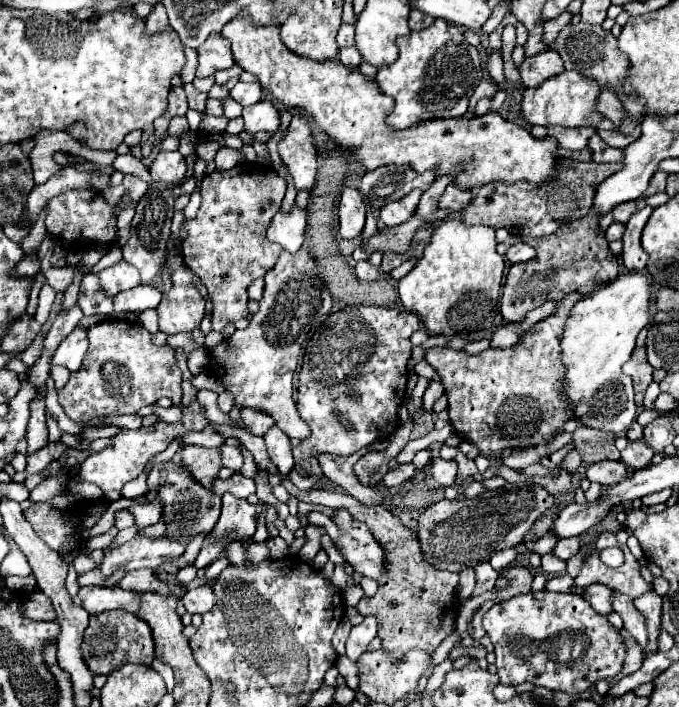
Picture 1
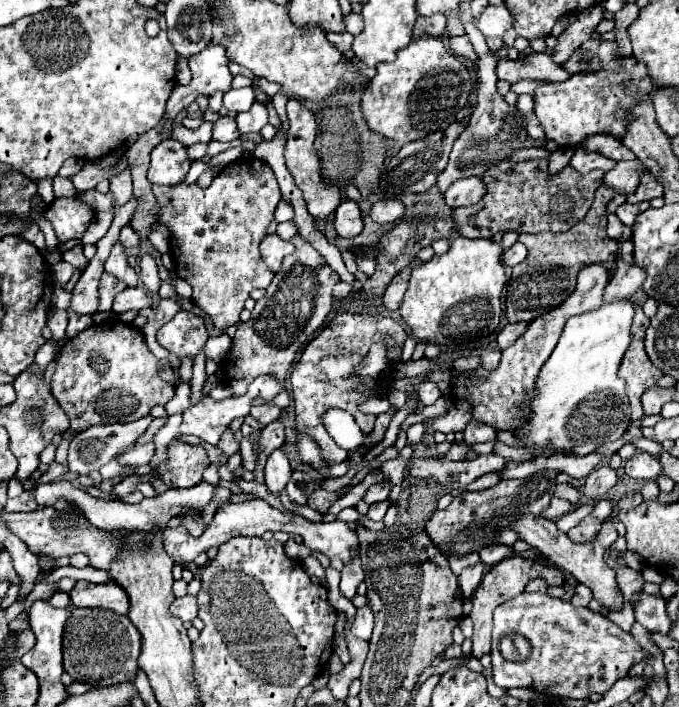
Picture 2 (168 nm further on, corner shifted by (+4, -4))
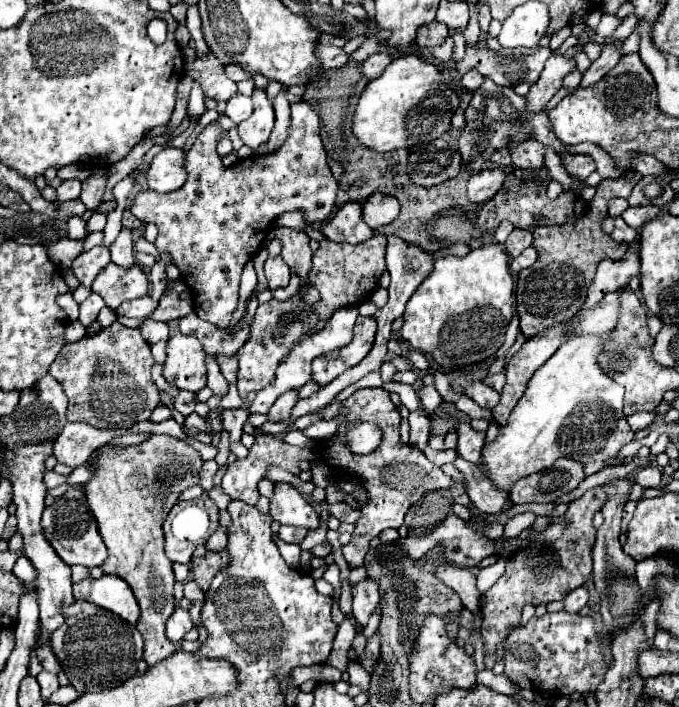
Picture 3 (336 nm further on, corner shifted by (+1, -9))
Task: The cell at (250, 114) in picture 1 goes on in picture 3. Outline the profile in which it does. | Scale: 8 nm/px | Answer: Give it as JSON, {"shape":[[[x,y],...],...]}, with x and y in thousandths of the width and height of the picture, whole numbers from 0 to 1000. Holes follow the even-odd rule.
{"shape":[[[374,127],[374,161],[351,175],[351,190],[362,207],[371,212],[380,212],[389,201],[395,201],[395,192],[404,181],[404,153],[392,139],[389,127]]]}

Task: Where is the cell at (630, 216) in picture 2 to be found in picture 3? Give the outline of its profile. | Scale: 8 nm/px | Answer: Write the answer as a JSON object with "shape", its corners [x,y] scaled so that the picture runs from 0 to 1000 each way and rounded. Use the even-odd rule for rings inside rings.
{"shape":[[[954,289],[954,291],[940,291],[940,294],[925,294],[925,297],[919,297],[919,300],[916,300],[916,308],[919,308],[919,314],[922,314],[925,320],[943,325],[951,314],[957,314],[960,308],[966,308],[969,300],[972,300],[969,291]]]}

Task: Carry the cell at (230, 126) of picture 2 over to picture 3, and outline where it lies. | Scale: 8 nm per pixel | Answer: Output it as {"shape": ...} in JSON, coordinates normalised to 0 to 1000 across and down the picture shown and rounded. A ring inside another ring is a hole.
{"shape":[[[433,144],[429,149],[427,190],[404,218],[362,223],[330,238],[318,218],[318,205],[328,190],[321,173],[309,173],[274,218],[274,260],[247,274],[209,269],[191,294],[209,314],[230,317],[233,339],[227,348],[233,356],[250,356],[250,371],[262,376],[265,396],[283,410],[286,441],[324,464],[339,458],[351,433],[356,382],[389,348],[409,303],[454,297],[457,317],[477,314],[492,297],[498,272],[498,257],[486,243],[471,198],[468,164],[457,147]]]}

